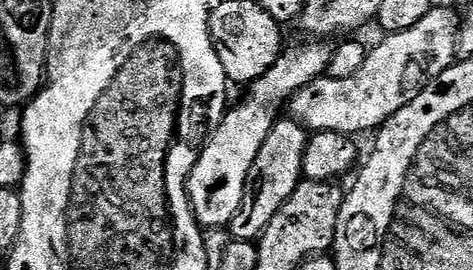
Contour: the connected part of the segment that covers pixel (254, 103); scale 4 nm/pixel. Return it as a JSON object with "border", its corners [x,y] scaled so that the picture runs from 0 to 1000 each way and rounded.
{"border":[[[651,148],[645,170],[634,170],[615,196],[603,193],[571,252],[571,267],[556,274],[545,300],[531,307],[524,367],[510,393],[493,389],[476,419],[471,452],[450,481],[448,496],[436,515],[431,552],[423,559],[419,593],[410,607],[406,644],[397,656],[397,737],[406,744],[406,778],[414,789],[414,819],[425,841],[474,837],[480,841],[495,800],[507,781],[512,726],[520,696],[520,667],[529,652],[529,622],[537,607],[537,589],[562,533],[562,504],[571,504],[575,467],[594,433],[592,374],[615,367],[619,348],[628,348],[638,326],[653,319],[666,289],[681,289],[691,278],[693,241],[706,196],[704,174],[685,148]]]}

